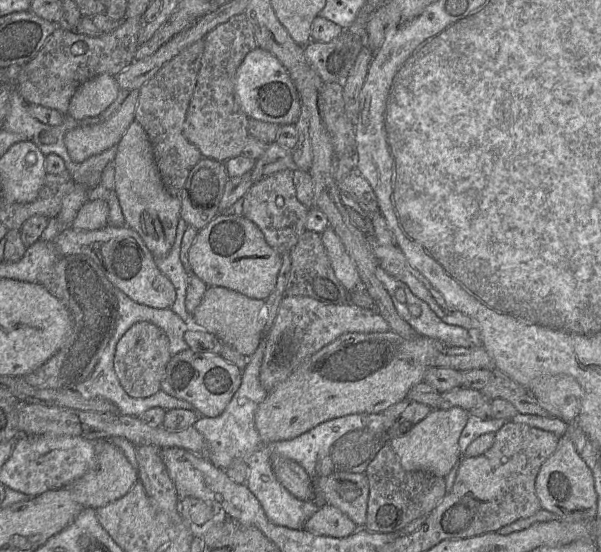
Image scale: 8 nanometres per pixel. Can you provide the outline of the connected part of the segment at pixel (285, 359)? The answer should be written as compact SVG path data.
M286 295L280 302L276 318L265 335L264 355L259 371L262 387L272 391L307 358L345 333L389 331L388 322L377 311L355 304L323 303L306 296Z

